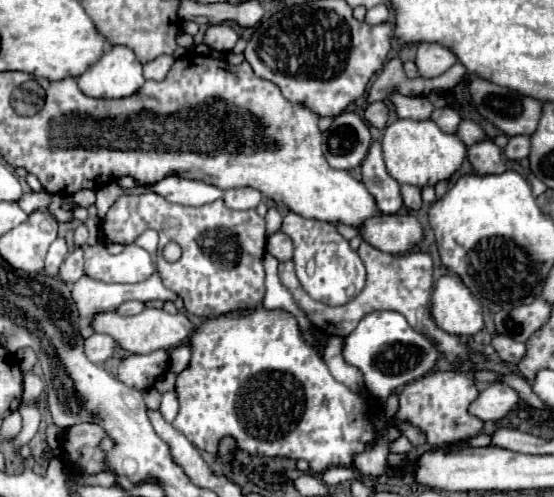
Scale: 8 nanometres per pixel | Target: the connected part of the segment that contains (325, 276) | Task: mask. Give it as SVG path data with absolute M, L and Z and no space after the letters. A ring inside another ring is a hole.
M288 212L282 222L282 232L288 234L294 242L294 264L296 264L296 274L302 284L302 288L318 302L324 302L328 306L344 306L350 302L348 288L354 286L356 294L364 288L366 282L366 268L360 260L360 256L350 248L348 240L338 234L334 224L322 222L322 220L308 220L302 218L294 212ZM314 260L316 270L312 276L306 274L306 262Z

